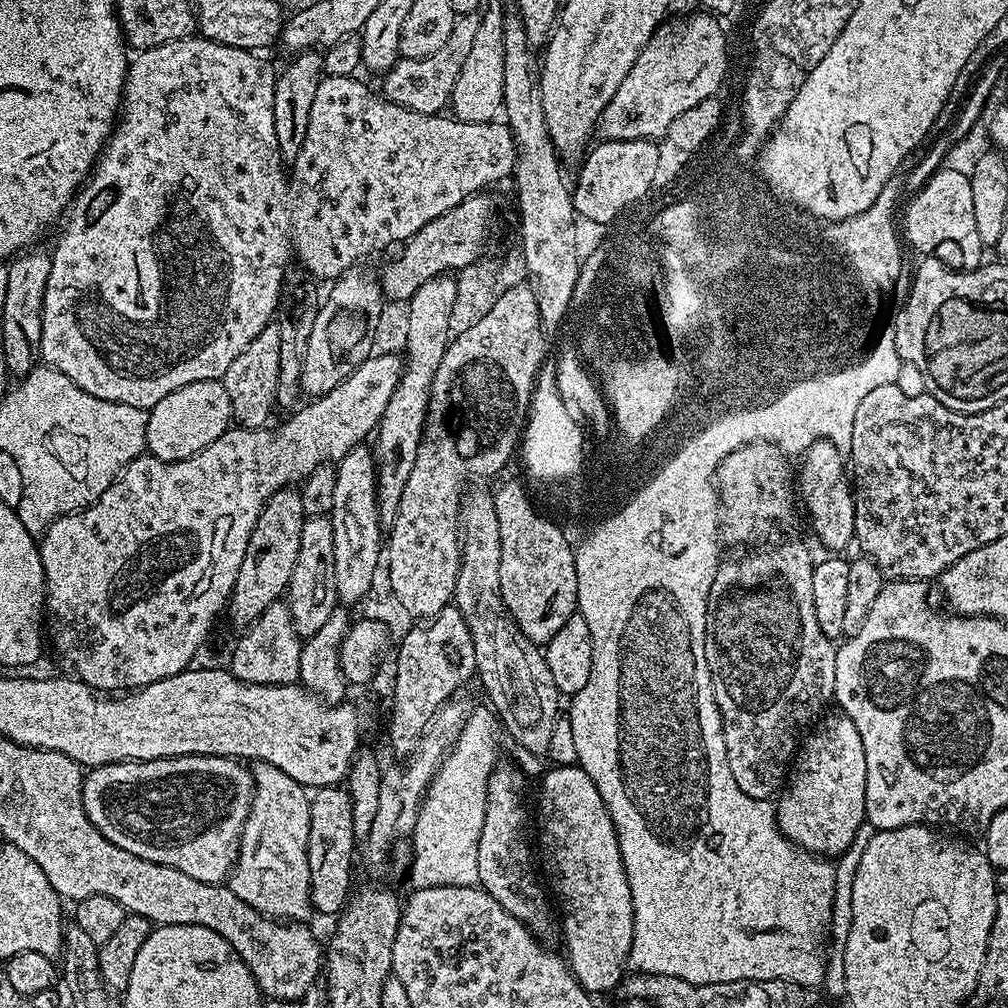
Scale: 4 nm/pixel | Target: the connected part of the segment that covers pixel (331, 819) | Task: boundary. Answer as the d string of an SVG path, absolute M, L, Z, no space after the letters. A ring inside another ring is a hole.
M347 787L317 788L311 793L310 840L308 862L310 864L310 902L317 913L335 917L343 912L350 899L352 885L352 850L357 849L354 834L354 810Z

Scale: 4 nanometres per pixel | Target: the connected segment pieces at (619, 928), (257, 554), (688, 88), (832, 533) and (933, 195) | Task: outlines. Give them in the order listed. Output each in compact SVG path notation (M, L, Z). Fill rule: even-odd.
M576 764L550 768L540 784L538 860L543 875L544 872L548 875L546 884L551 895L560 899L558 912L564 915L567 963L577 982L592 994L596 988L592 979L600 980L612 972L613 981L619 982L626 975L634 938L630 882L626 878L614 822L592 776Z
M295 487L278 490L264 504L262 514L258 514L258 522L254 522L242 566L238 566L238 578L226 605L226 616L228 612L237 629L243 630L253 624L266 606L277 603L287 593L290 574L294 574L294 562L298 562L298 545L305 519L302 498Z
M696 10L693 16L665 19L638 54L630 74L600 115L598 132L605 140L656 140L667 137L670 122L690 106L716 96L728 72L728 40L715 15Z
M816 440L803 449L804 461L798 464L798 496L804 499L808 520L816 536L832 554L843 553L843 548L853 543L856 531L856 497L846 467L845 453L839 452L828 440Z
M941 167L925 182L923 188L912 196L908 213L902 216L902 232L920 254L932 254L939 244L956 244L965 269L979 268L982 264L982 245L974 223L974 198L970 191L970 176L967 171ZM905 232L905 233L904 233Z

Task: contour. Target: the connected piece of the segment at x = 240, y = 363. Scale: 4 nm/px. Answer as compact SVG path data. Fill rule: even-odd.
M274 326L264 328L226 370L222 381L226 394L230 394L233 421L241 428L262 428L269 422L268 415L274 412L276 387L278 386L278 330Z

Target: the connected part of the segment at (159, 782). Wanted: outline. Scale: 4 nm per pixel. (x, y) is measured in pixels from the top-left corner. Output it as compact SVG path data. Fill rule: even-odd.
M172 756L169 760L122 760L119 764L103 764L91 769L83 777L82 803L90 822L114 846L122 846L122 850L130 850L138 858L146 858L150 862L158 862L162 866L170 866L174 870L182 870L182 874L190 874L190 878L198 878L198 882L219 884L227 881L228 874L236 858L236 850L240 846L240 831L248 817L252 805L252 773L241 761L226 756Z

